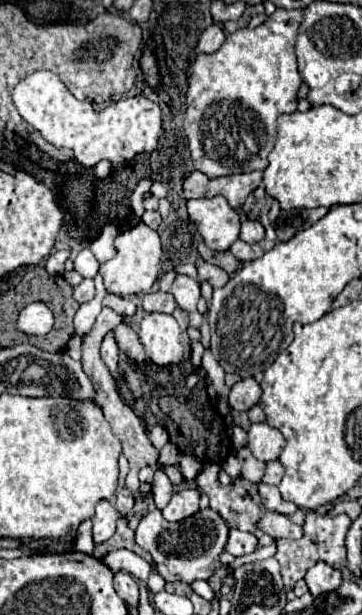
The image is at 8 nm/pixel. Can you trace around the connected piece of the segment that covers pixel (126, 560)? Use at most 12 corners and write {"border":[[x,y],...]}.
{"border":[[128,549],[104,557],[116,571],[128,571],[140,581],[148,579],[150,565]]}

